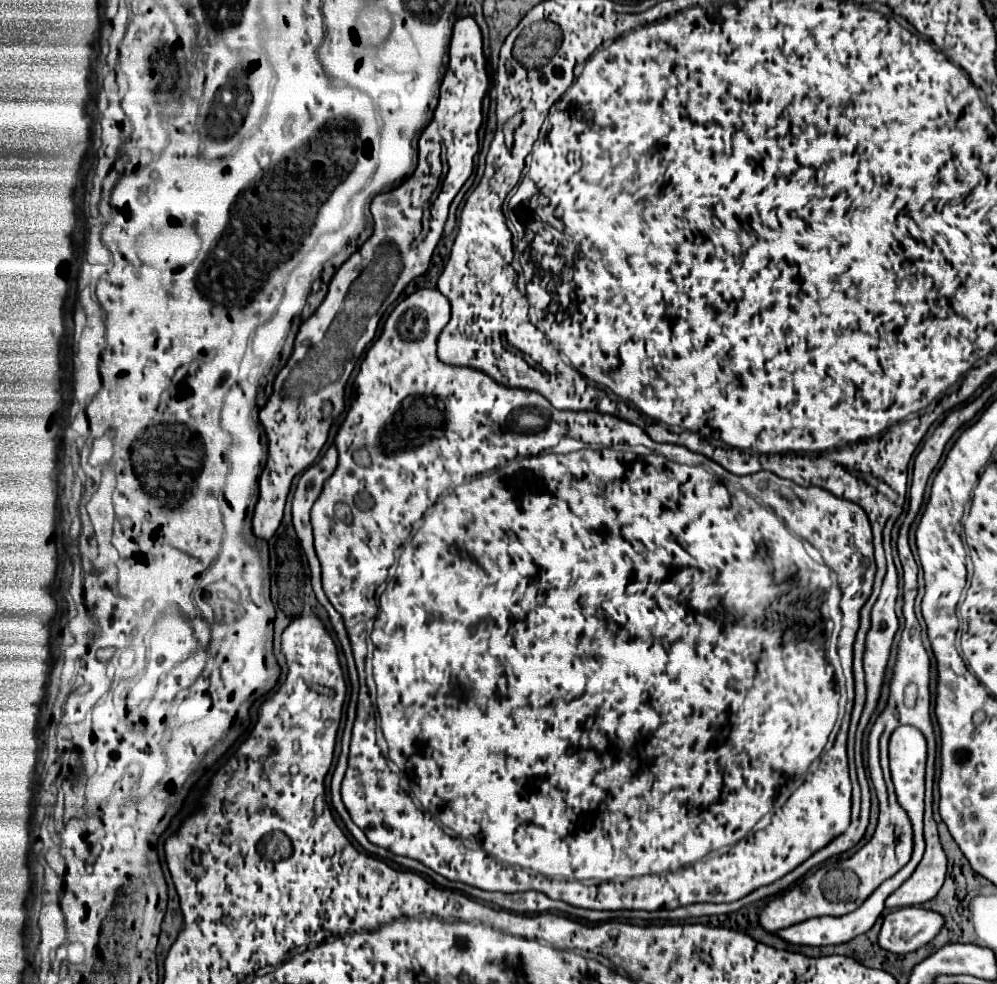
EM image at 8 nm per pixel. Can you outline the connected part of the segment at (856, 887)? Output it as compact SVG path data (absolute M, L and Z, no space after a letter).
M886 786L886 794L878 796L878 800L880 800L880 818L878 818L876 832L870 838L870 842L864 844L852 856L852 890L858 892L858 908L882 882L892 878L902 866L908 864L908 860L912 856L912 848L914 848L910 818L902 808L892 810L892 798L888 794L888 786Z

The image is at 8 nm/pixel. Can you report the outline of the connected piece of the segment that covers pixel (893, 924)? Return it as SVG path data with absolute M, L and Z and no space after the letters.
M918 906L900 908L884 918L878 944L894 954L908 954L930 944L944 928L944 916Z

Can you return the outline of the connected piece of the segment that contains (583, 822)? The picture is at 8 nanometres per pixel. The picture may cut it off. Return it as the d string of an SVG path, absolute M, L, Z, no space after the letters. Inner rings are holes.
M422 288L412 292L410 296L406 296L388 316L380 338L370 346L370 350L366 352L362 364L360 364L360 372L356 376L356 402L350 404L350 410L346 412L336 436L334 436L334 444L338 450L338 466L336 472L324 482L324 490L320 494L320 498L316 500L314 508L312 508L312 528L314 528L314 548L318 554L318 560L322 564L322 586L324 592L328 596L328 600L332 602L332 606L342 614L350 642L352 642L352 652L354 652L354 660L356 660L356 668L358 672L360 685L368 686L369 697L373 704L378 704L378 712L374 706L375 719L379 725L382 734L388 742L388 756L390 760L400 766L400 770L406 774L408 782L410 782L410 794L414 794L414 798L418 798L418 802L424 806L426 812L422 812L408 794L404 794L398 788L398 776L392 774L392 770L386 764L386 758L382 758L380 748L376 746L376 734L374 733L374 724L368 726L368 730L364 730L362 735L358 735L356 729L352 729L350 742L350 751L348 756L348 770L346 776L342 780L342 802L346 806L346 810L352 816L352 822L368 836L368 840L380 848L386 848L398 856L408 856L414 860L420 860L422 864L428 864L428 868L432 868L434 872L442 874L448 880L456 880L456 882L464 882L470 886L478 886L482 890L492 890L492 892L524 892L524 890L538 890L544 892L548 896L552 896L552 900L564 900L572 906L580 906L580 908L590 908L590 910L660 910L660 908L678 908L678 906L688 906L688 904L696 904L696 902L734 902L740 900L744 896L748 896L750 892L754 892L760 886L768 886L776 880L780 880L782 876L786 876L788 872L792 872L796 866L800 866L802 862L806 862L814 852L822 850L824 846L828 846L836 836L844 834L848 824L850 824L850 794L852 794L852 784L850 784L850 774L847 757L847 738L850 726L851 711L853 708L855 690L852 662L854 660L854 640L856 640L856 632L860 628L860 610L866 604L866 600L872 594L872 582L874 582L874 572L876 572L876 564L874 564L874 546L872 546L872 528L868 522L866 512L854 504L848 502L844 498L838 498L834 494L830 494L824 488L818 486L810 486L810 488L802 488L796 486L792 480L784 480L778 478L772 472L756 472L750 476L734 476L730 472L726 472L724 468L720 468L716 462L712 462L710 458L690 452L684 446L676 446L676 444L658 444L654 440L648 438L646 432L642 432L636 424L630 424L622 418L616 416L604 416L602 412L572 412L572 410L556 410L550 406L550 402L540 396L538 392L530 392L530 390L520 390L520 388L506 388L502 384L492 382L490 376L486 376L484 372L478 370L470 370L470 368L460 368L460 366L448 366L448 364L440 364L440 360L436 360L436 338L440 334L440 330L448 324L450 320L450 302L448 298L440 292L440 290L430 290L430 288ZM522 412L532 412L532 420L528 422L528 418L520 420ZM564 432L576 440L582 440L584 444L588 444L590 448L580 450L580 452L570 452L564 456L556 456L552 452L552 448L560 442L560 438L564 436ZM720 478L728 478L728 480L736 480L740 482L746 490L728 486L724 480ZM766 480L766 488L760 490L758 486ZM338 502L344 502L346 506L350 506L350 522L340 518L340 510L342 506ZM424 544L438 544L438 548L428 548L428 552L424 552ZM720 560L724 560L724 568L736 568L736 572L740 574L732 574L720 568ZM397 564L396 576L388 582L386 590L382 592L379 602L376 603L376 590L386 581L388 576L388 568ZM826 600L840 600L840 610L842 610L842 632L840 632L840 642L838 642L838 654L843 667L843 676L846 680L846 691L848 695L848 703L846 706L846 714L842 720L842 724L837 732L836 744L832 750L824 751L828 742L828 738L834 729L839 715L839 684L834 678L834 668L830 666L826 658L826 634L831 635L833 629L826 629L824 626L824 616L820 612L822 604L825 605ZM373 618L374 630L372 630L372 641L367 636L366 639L366 620ZM438 818L442 822L442 826L454 830L458 836L450 836L444 832L444 828L434 820Z

